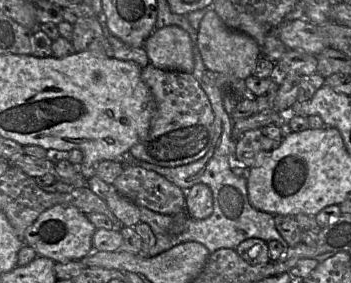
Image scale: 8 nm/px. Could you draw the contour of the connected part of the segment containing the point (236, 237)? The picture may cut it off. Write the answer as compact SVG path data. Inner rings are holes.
M194 48L194 69L192 75L208 96L214 112L214 148L211 148L203 158L190 164L177 167L163 167L154 164L154 171L167 177L184 191L197 184L207 185L213 195L213 212L208 218L203 220L189 218L185 224L185 229L178 235L172 235L169 233L169 225L173 220L173 215L156 213L139 206L141 222L149 224L156 237L155 245L148 251L149 255L156 256L188 241L201 243L212 253L222 248L235 249L242 241L249 238L259 238L265 242L276 240L288 249L287 241L275 227L274 216L257 210L251 205L248 198L247 179L233 173L236 165L234 157L236 141L232 138L233 119L223 106L222 91L217 86L217 75L219 73L212 72L204 66L196 48Z

